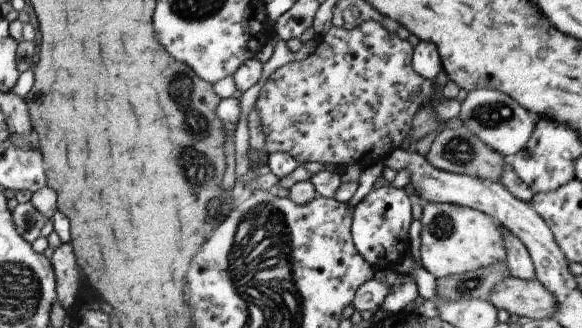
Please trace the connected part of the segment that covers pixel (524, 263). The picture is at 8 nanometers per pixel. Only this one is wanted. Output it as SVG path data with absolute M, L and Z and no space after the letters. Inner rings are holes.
M506 227L500 228L504 246L506 246L506 263L510 277L520 280L536 280L532 258L522 241L515 237Z

